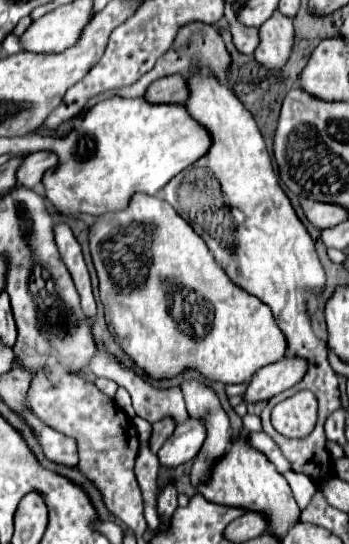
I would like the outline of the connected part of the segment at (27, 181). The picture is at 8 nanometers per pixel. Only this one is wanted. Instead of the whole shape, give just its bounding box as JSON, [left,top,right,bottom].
[17,151,57,187]

